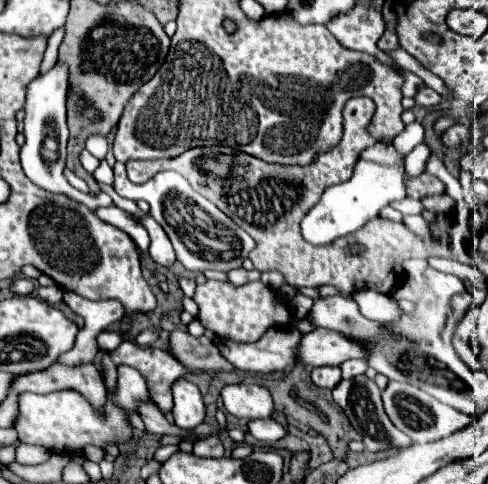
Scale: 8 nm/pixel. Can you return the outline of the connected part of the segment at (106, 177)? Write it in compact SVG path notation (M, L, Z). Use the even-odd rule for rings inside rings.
M104 159L99 167L93 173L94 178L100 183L107 183L110 186L114 184L114 173L112 167Z

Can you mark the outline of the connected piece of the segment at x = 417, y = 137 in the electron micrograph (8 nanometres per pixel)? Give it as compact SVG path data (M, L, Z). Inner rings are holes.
M412 122L392 140L392 144L396 146L398 152L410 152L422 140L424 140L424 130L422 130L420 122Z

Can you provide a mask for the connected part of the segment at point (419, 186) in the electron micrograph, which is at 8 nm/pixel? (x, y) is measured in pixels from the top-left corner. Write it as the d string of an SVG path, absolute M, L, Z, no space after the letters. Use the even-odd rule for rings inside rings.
M406 174L404 176L404 184L406 184L406 194L410 198L416 198L416 200L446 192L446 186L438 178L430 176L430 174L420 174L420 176Z

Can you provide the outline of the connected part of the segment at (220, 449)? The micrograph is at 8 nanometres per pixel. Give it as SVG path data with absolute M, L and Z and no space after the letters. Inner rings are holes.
M208 436L194 444L194 454L200 458L224 458L224 446L218 436Z

